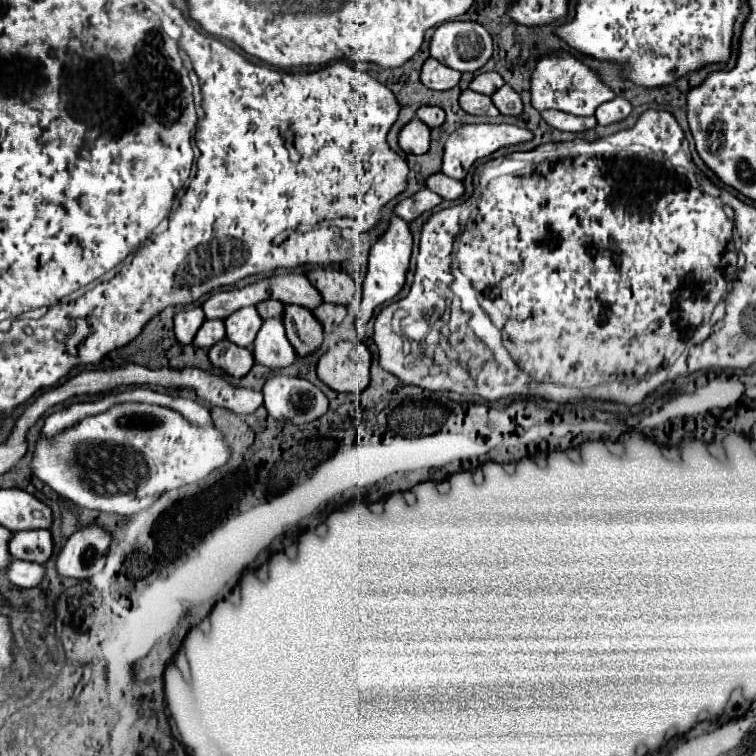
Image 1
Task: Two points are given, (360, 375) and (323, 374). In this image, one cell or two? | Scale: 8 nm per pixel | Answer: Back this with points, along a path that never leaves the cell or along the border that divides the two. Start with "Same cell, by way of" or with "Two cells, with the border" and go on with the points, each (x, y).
Same cell, by way of (352, 383)

